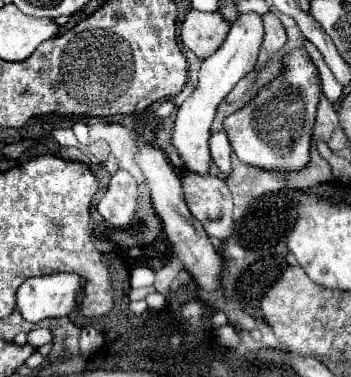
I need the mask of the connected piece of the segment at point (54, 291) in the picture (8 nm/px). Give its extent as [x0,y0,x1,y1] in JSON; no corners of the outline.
[17,273,81,323]

